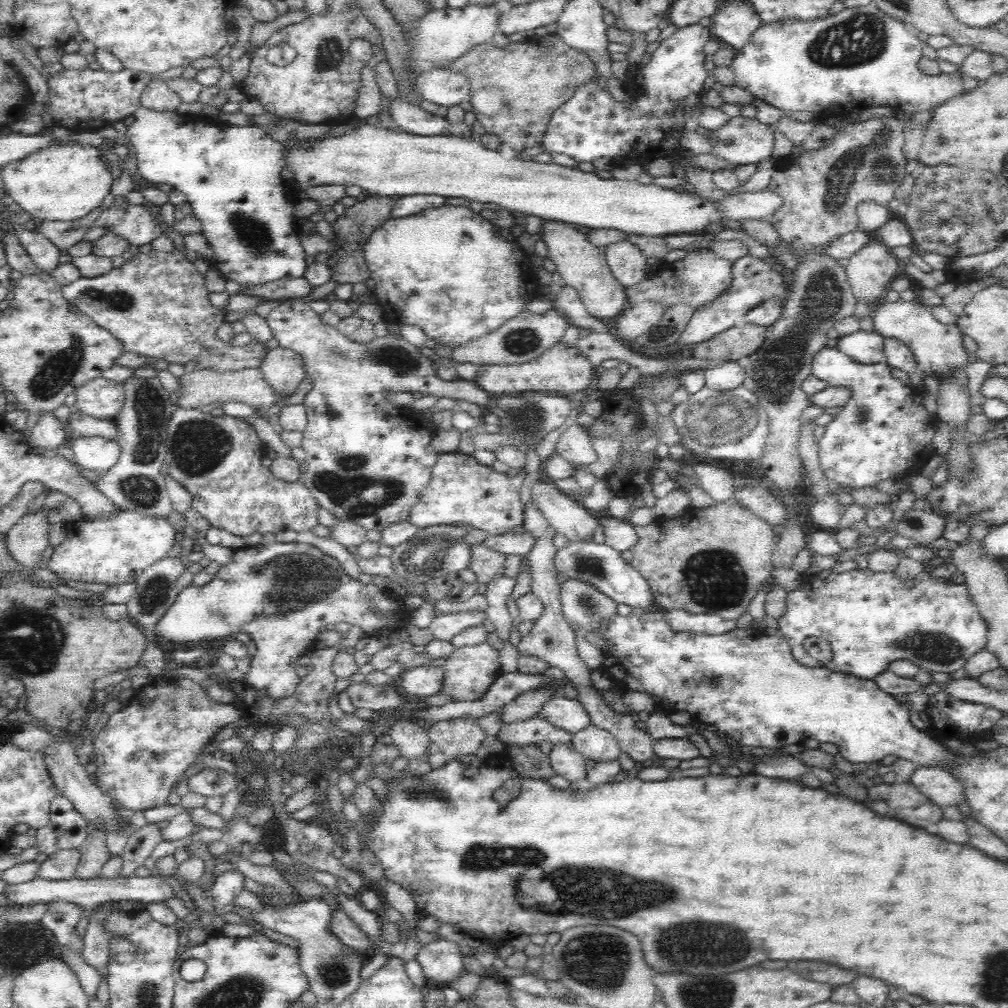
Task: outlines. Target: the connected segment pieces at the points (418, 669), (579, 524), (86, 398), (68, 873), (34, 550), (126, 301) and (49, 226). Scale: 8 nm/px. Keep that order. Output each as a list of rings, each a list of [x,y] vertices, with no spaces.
[[[414,666],[404,670],[398,683],[406,694],[412,696],[432,696],[442,690],[444,668],[442,666]]]
[[[540,479],[530,486],[531,501],[554,530],[570,541],[582,541],[592,536],[598,520],[582,503],[564,493],[554,482]]]
[[[104,377],[93,378],[77,390],[77,404],[81,413],[94,418],[113,420],[124,404],[123,383]]]
[[[80,849],[59,850],[52,855],[40,858],[40,877],[45,880],[71,880],[75,876]]]
[[[54,507],[50,509],[39,509],[32,513],[26,513],[13,527],[6,536],[6,546],[8,547],[8,553],[14,557],[14,561],[18,561],[22,567],[42,566],[40,561],[42,560],[42,553],[48,548],[48,530],[50,530],[50,514],[52,511],[56,511]]]
[[[153,249],[148,254],[138,253],[123,267],[116,268],[96,278],[79,278],[66,286],[61,286],[63,297],[70,304],[75,304],[78,311],[89,316],[100,328],[108,330],[124,347],[124,352],[138,353],[144,357],[167,360],[183,366],[192,358],[197,360],[196,368],[214,371],[235,371],[259,368],[266,356],[266,344],[253,339],[249,344],[238,347],[216,338],[217,328],[225,322],[225,309],[211,305],[209,294],[204,284],[204,276],[198,273],[178,250],[168,253],[156,253]]]
[[[94,208],[90,214],[83,216],[82,218],[77,218],[76,220],[62,221],[41,221],[41,229],[38,233],[43,234],[54,246],[56,246],[60,251],[69,250],[72,246],[78,245],[84,234],[88,232],[92,222],[96,222],[97,216],[103,210]]]

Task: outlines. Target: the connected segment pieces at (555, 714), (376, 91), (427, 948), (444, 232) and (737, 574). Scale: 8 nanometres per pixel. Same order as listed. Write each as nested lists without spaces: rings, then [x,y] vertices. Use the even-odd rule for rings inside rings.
[[[552,697],[544,702],[538,715],[552,721],[557,728],[566,730],[573,736],[593,726],[590,715],[576,699]]]
[[[366,65],[360,74],[360,88],[356,94],[354,114],[360,119],[367,119],[377,116],[380,111],[382,111],[382,93],[375,79],[375,70]]]
[[[438,939],[422,946],[415,959],[422,965],[425,980],[438,980],[437,986],[444,987],[464,971],[462,957],[457,942]]]
[[[448,204],[438,208],[423,210],[406,218],[391,218],[380,228],[375,229],[370,238],[368,238],[368,242],[364,244],[364,259],[366,260],[368,270],[372,273],[369,277],[369,282],[371,287],[374,287],[371,289],[378,296],[378,304],[384,310],[384,320],[392,320],[392,323],[398,325],[414,324],[425,332],[427,338],[434,338],[436,344],[445,344],[452,347],[462,345],[465,342],[490,333],[491,330],[503,325],[504,322],[524,311],[529,300],[536,298],[539,294],[537,277],[528,257],[527,252],[518,244],[518,240],[510,236],[508,231],[501,230],[495,225],[492,226],[490,221],[484,219],[479,213],[475,213],[469,206],[448,206]]]
[[[714,504],[702,510],[692,510],[692,520],[690,521],[688,521],[688,512],[685,512],[673,519],[666,519],[664,517],[646,526],[634,526],[634,530],[638,535],[638,539],[636,544],[631,548],[632,558],[628,563],[646,580],[650,591],[652,591],[656,605],[662,610],[686,610],[686,612],[692,614],[716,614],[724,620],[738,621],[743,614],[749,612],[748,606],[750,606],[750,602],[752,602],[754,597],[758,594],[758,591],[770,580],[770,570],[775,560],[776,544],[773,543],[773,540],[777,536],[776,530],[763,518],[758,518],[753,512],[750,512],[740,504]]]

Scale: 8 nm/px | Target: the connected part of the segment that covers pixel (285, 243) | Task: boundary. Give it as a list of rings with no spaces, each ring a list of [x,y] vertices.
[[[138,108],[132,115],[129,115],[124,121],[126,125],[126,136],[130,141],[130,146],[136,150],[136,159],[138,161],[138,171],[142,179],[146,179],[153,184],[168,184],[173,189],[179,190],[186,195],[192,213],[201,222],[201,234],[206,238],[208,247],[212,250],[212,267],[218,269],[221,275],[227,280],[238,282],[240,286],[260,286],[266,282],[276,282],[276,280],[286,280],[291,278],[302,278],[309,264],[305,256],[304,248],[301,244],[299,229],[295,223],[294,216],[295,198],[292,195],[286,195],[286,184],[282,179],[282,170],[287,166],[285,158],[285,146],[271,138],[266,132],[263,132],[258,126],[232,126],[217,123],[211,125],[202,116],[184,116],[179,115],[176,110],[159,112]]]

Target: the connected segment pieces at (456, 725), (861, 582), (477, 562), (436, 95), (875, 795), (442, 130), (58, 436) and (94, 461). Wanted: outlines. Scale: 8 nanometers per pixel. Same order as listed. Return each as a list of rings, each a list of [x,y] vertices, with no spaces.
[[[468,719],[440,720],[427,729],[433,750],[449,759],[466,754],[477,754],[486,734],[477,721]]]
[[[854,569],[844,573],[831,573],[826,578],[817,574],[803,576],[801,588],[788,593],[787,612],[780,617],[778,633],[804,662],[802,646],[806,638],[822,637],[831,645],[832,661],[826,668],[834,674],[846,674],[864,680],[875,680],[886,668],[898,660],[910,661],[920,670],[929,673],[958,671],[982,650],[988,642],[988,624],[980,617],[965,583],[955,584],[948,580],[936,580],[930,576],[932,569],[925,569],[916,578],[902,580],[893,572],[878,573],[870,569]]]
[[[481,542],[472,545],[472,560],[468,569],[476,574],[479,583],[489,583],[504,574],[507,556]]]
[[[444,68],[427,70],[415,80],[415,84],[421,100],[446,108],[467,100],[470,90],[468,77],[463,72]]]
[[[910,782],[875,784],[867,788],[867,796],[873,801],[886,801],[890,816],[922,829],[932,829],[943,819],[942,807],[930,802]]]
[[[393,99],[388,108],[390,118],[397,123],[399,129],[412,135],[439,136],[446,134],[448,120],[434,116],[419,106],[404,102],[402,99]]]
[[[42,411],[36,424],[30,428],[30,437],[37,446],[52,452],[61,444],[67,444],[66,427],[54,416],[52,411]]]
[[[100,436],[76,437],[69,441],[75,460],[84,473],[106,472],[112,468],[120,456],[117,441]]]

